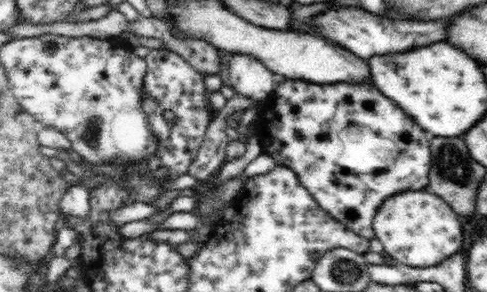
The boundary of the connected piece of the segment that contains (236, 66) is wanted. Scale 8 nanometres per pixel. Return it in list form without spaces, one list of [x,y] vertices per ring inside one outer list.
[[[241,53],[232,54],[228,67],[227,84],[232,87],[234,94],[268,103],[277,86],[275,72],[251,55]]]

